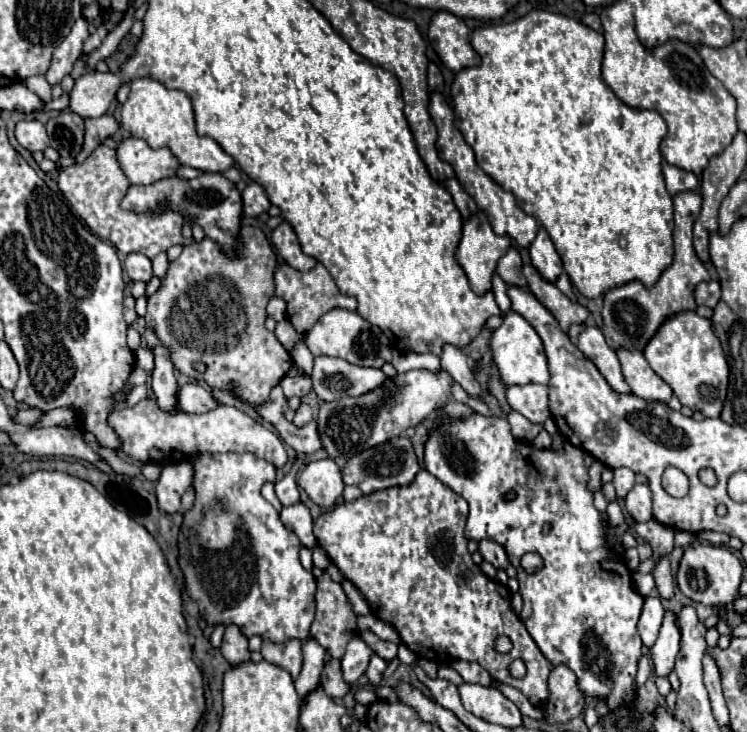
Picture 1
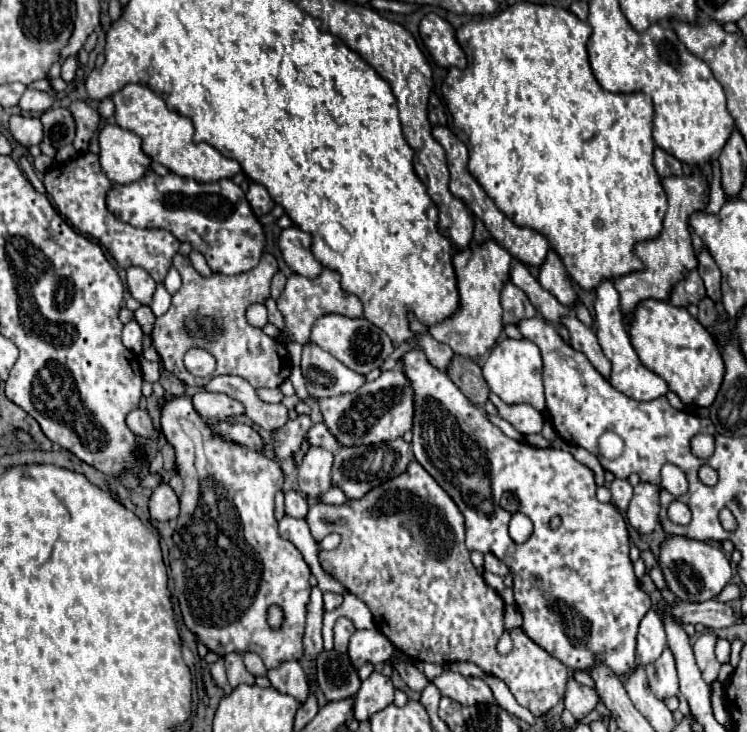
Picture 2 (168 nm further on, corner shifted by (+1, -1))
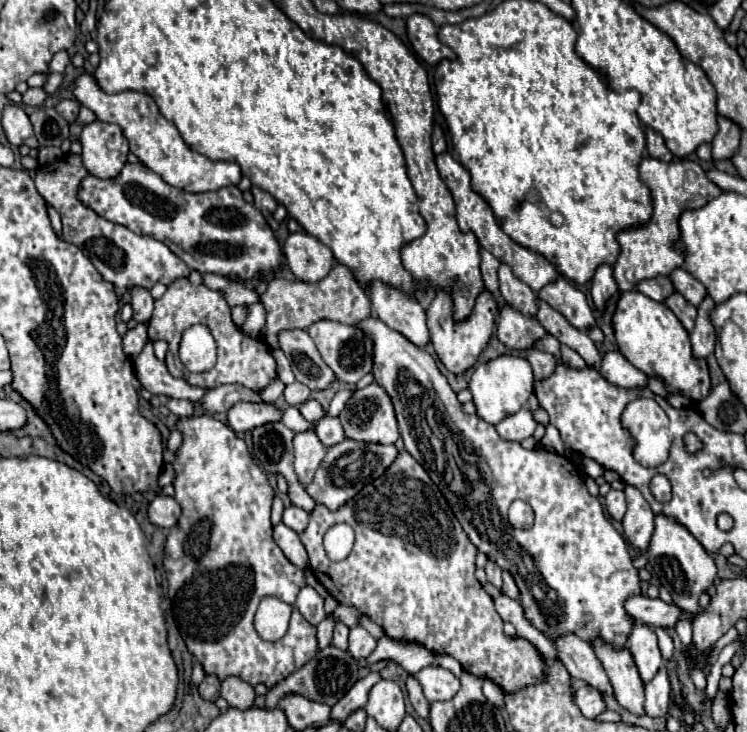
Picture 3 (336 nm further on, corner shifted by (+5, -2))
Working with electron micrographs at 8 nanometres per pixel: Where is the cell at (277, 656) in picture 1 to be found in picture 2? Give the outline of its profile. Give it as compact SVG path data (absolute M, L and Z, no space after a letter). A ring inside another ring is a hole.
M284 661L280 667L268 669L266 675L268 675L270 683L274 687L278 687L278 691L296 697L298 703L302 703L302 699L306 699L308 685L306 685L306 677L302 675L302 667L298 661Z

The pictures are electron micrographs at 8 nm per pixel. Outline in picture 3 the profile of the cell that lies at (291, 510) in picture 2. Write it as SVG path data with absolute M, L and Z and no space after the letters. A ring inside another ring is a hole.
M290 506L290 508L286 508L284 510L284 524L286 526L290 526L292 530L296 530L298 534L302 534L304 530L306 530L306 526L308 526L308 514L302 510L302 508L298 508L298 506Z

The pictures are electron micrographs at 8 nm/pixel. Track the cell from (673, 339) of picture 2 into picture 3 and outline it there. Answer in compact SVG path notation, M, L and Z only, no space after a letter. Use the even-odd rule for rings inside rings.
M638 290L622 292L612 316L614 338L618 350L646 376L660 378L670 394L682 394L692 400L702 400L710 392L710 374L706 360L694 360L690 352L690 336L682 328L674 312L664 304L644 296Z

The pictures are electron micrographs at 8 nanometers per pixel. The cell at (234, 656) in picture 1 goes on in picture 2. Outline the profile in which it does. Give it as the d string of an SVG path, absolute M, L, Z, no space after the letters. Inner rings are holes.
M226 653L224 655L224 667L226 667L226 673L228 673L228 683L232 687L240 685L240 683L254 683L254 675L248 673L248 669L244 667L244 661L242 661L242 653Z

